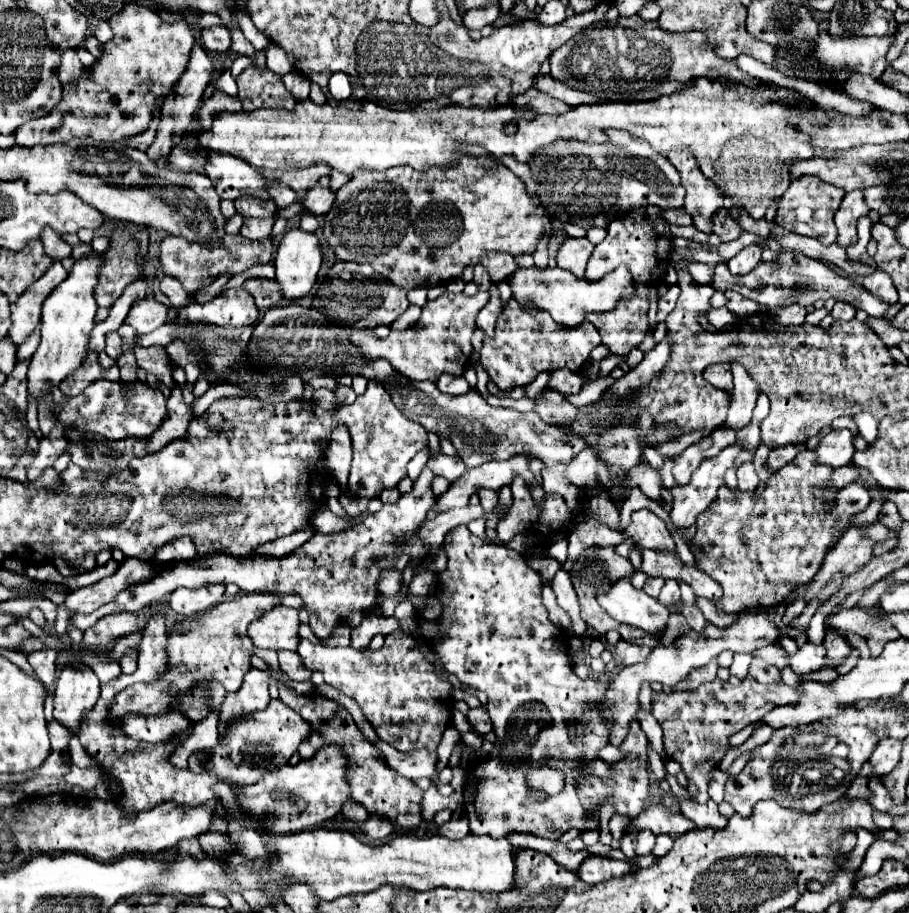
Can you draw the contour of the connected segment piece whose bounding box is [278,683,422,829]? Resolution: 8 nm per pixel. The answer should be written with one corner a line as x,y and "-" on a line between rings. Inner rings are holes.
282,683
278,685
278,691
280,691
282,703
296,709
312,727
310,735
298,747
300,759
310,759
318,749
322,749
322,745
328,745
328,743
338,745
348,760
347,780
351,787
350,797
356,803
364,805
370,813
384,811
384,815
388,815
392,819
392,823
400,829
412,829
412,827
420,825
420,821
422,821
422,791
412,781
396,775
390,767
386,767
382,753
370,741
366,741
366,737
356,727
352,715
342,705
338,705
336,701
330,701
314,691
306,693
306,695
298,695
292,689
284,687

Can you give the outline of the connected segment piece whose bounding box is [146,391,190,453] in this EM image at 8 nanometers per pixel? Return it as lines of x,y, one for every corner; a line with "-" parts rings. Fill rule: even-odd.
172,391
168,403
166,403
166,417
162,419
162,425
148,437
146,443
146,453
156,453
160,451
164,445
168,445
172,439
180,439
184,435
184,431
188,429
190,423
190,415
188,415
188,405
182,401
180,397
182,393

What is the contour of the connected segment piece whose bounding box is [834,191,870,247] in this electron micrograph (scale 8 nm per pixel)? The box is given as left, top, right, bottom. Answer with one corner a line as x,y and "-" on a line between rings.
850,191
846,193
840,209
834,215
834,223
838,227
838,245
850,247
858,241
856,237
856,221
864,215
868,215
868,205
864,205
862,191

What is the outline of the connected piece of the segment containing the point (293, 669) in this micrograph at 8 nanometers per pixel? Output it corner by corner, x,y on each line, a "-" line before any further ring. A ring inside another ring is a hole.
278,651
278,663
280,663
280,669
294,681
308,681
312,675
304,667
300,655
294,651

